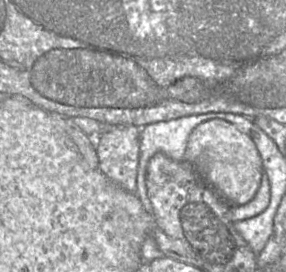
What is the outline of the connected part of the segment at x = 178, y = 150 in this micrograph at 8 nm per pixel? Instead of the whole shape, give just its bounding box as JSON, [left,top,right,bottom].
[138,113,250,184]

